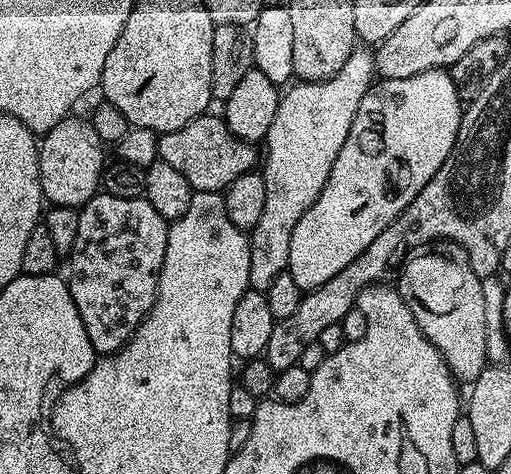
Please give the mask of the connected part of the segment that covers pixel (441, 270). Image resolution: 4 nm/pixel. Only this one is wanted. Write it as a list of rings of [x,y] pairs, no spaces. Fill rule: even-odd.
[[[419,253],[409,258],[397,288],[423,334],[447,360],[452,374],[460,382],[473,383],[489,364],[485,347],[485,295],[483,282],[471,269],[470,261],[455,253]]]

